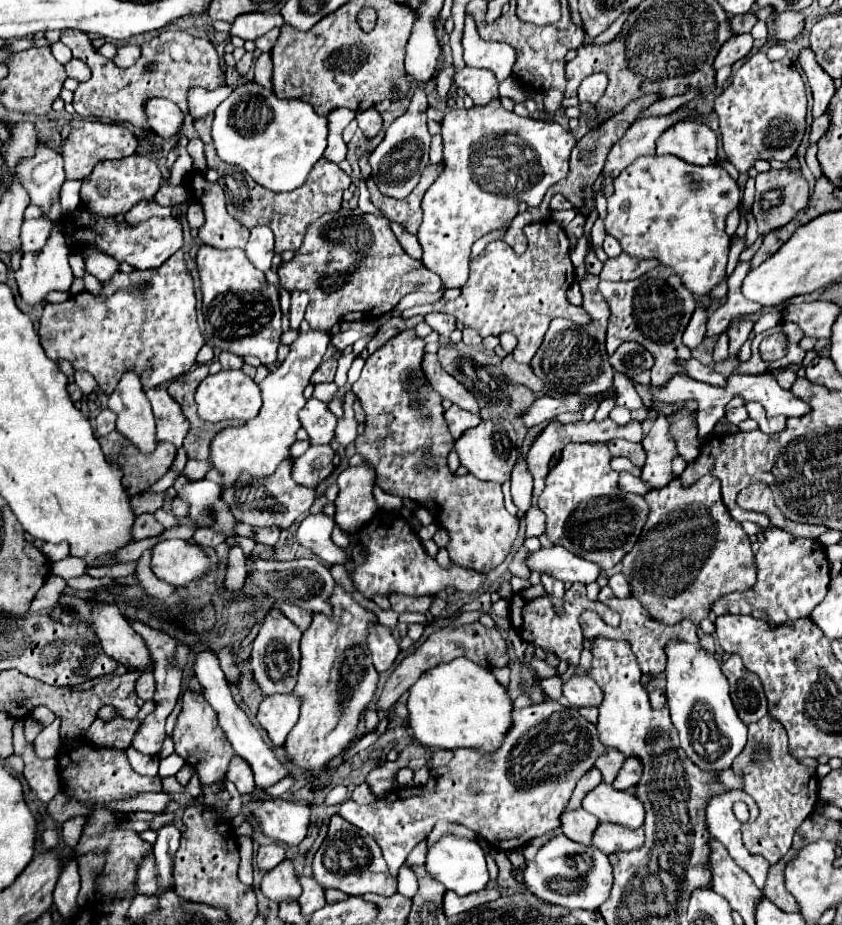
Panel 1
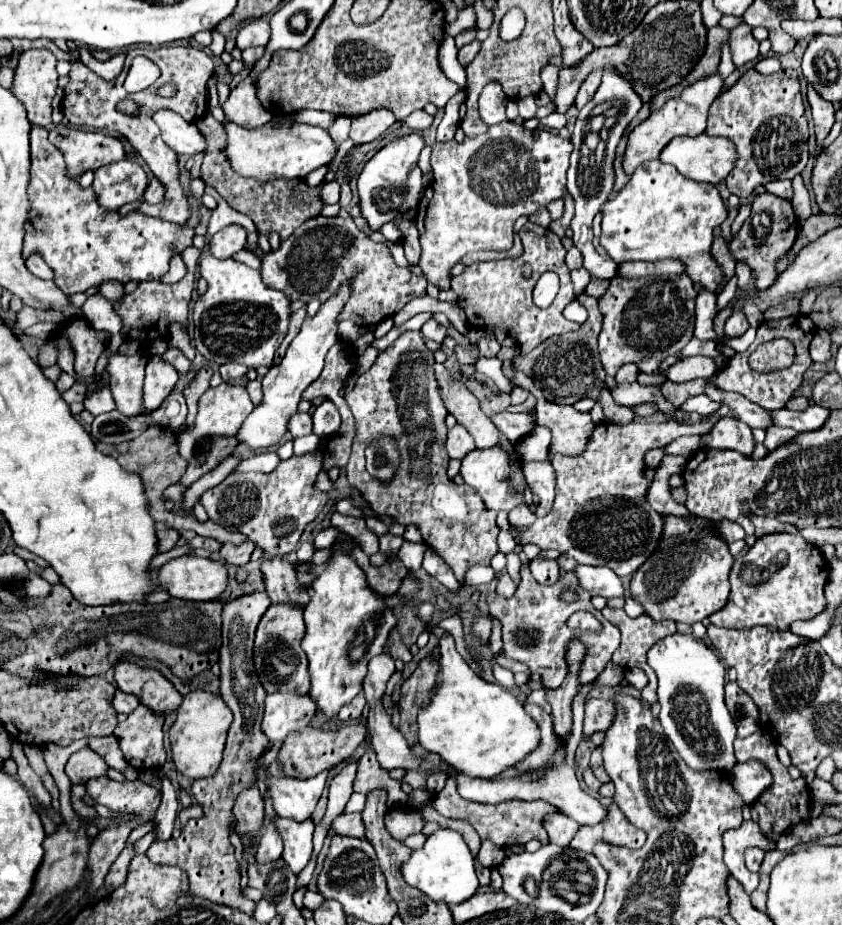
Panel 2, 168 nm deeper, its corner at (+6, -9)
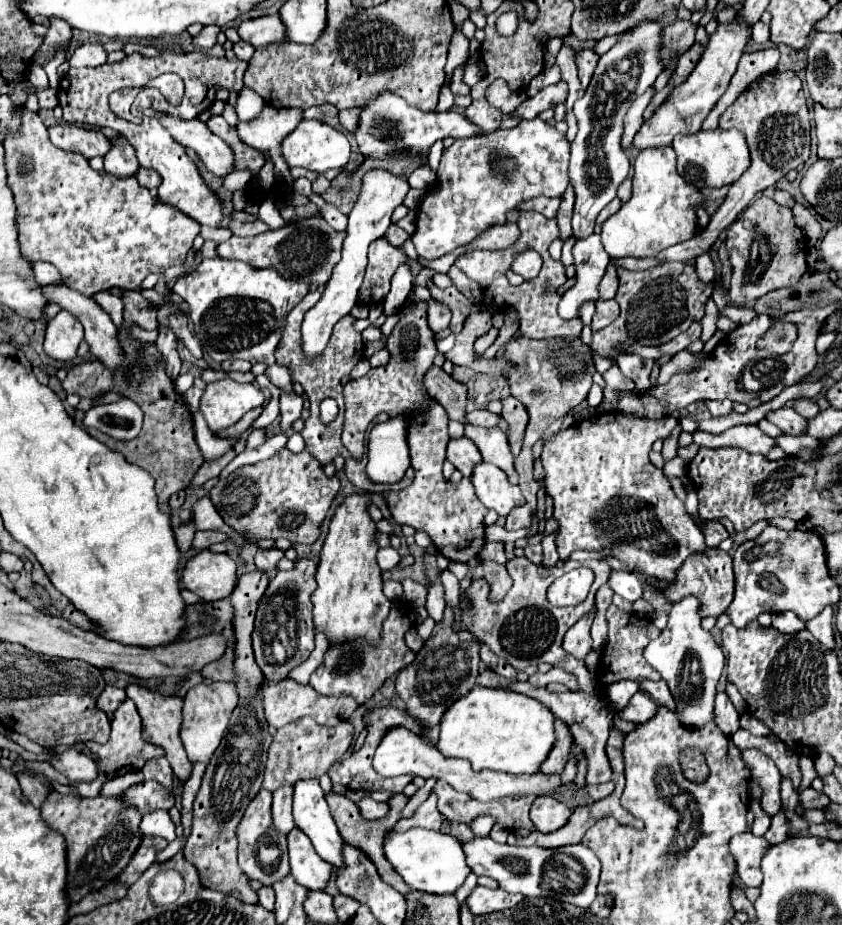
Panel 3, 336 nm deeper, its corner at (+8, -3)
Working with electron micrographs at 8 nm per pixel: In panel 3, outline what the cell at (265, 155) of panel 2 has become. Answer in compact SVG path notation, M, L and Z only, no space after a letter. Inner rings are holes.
M316 119L300 121L298 127L282 141L280 149L282 149L282 157L288 163L288 167L304 167L304 169L318 171L318 173L324 173L328 169L340 169L350 159L348 137L342 131L330 127L322 121L316 121Z

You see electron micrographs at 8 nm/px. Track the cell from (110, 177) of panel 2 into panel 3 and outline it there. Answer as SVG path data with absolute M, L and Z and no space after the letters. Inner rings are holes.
M114 145L104 157L104 171L114 177L132 177L140 169L132 145Z

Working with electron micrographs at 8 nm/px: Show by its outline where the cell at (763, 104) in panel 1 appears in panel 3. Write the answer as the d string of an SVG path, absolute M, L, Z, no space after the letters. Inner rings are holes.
M774 71L758 77L722 115L720 115L722 129L738 129L744 133L748 149L750 149L750 167L744 171L740 179L736 179L724 203L712 215L706 229L702 229L696 237L686 243L678 243L670 249L664 249L656 255L658 261L694 261L698 255L706 253L712 243L720 237L720 233L734 223L738 213L742 213L760 191L774 185L782 179L790 169L804 165L810 157L810 119L808 107L802 91L800 77L794 71Z

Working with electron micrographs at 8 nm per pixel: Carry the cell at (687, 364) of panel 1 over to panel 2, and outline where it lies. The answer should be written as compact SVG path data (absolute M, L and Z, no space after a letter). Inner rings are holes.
M708 385L708 387L706 387L706 395L708 395L710 399L714 399L714 401L720 401L720 403L724 403L724 405L730 405L730 409L732 409L734 413L738 413L740 421L744 421L744 423L746 423L748 427L752 427L752 429L756 429L756 427L766 429L768 425L774 425L768 411L764 411L762 407L756 407L756 403L744 399L742 395L732 395L732 393L720 391L720 389L716 389L714 385Z

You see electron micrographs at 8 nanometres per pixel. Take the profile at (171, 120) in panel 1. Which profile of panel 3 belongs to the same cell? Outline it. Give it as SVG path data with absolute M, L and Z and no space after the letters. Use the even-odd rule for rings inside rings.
M146 109L144 115L156 117L164 125L164 129L168 129L168 133L174 137L174 141L178 141L186 149L196 151L200 161L214 175L220 177L232 171L234 167L232 149L220 137L210 133L210 129L200 119L184 121L180 117L174 117L162 111L154 111L154 109Z

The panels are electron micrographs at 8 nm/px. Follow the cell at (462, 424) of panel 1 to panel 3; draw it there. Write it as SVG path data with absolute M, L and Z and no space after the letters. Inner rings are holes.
M458 437L458 439L450 439L448 443L448 461L464 475L470 477L472 467L480 461L480 453L478 447L474 445L472 439L468 437Z

